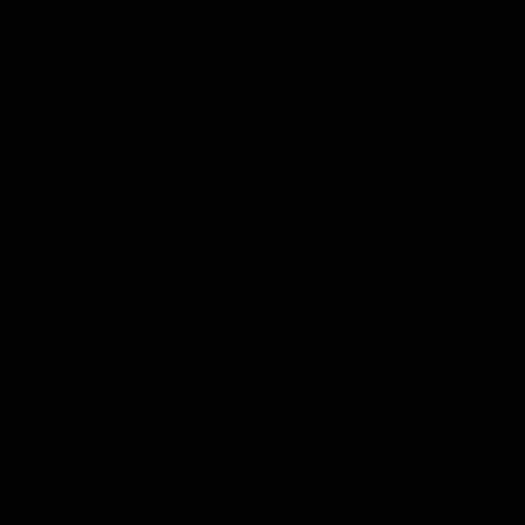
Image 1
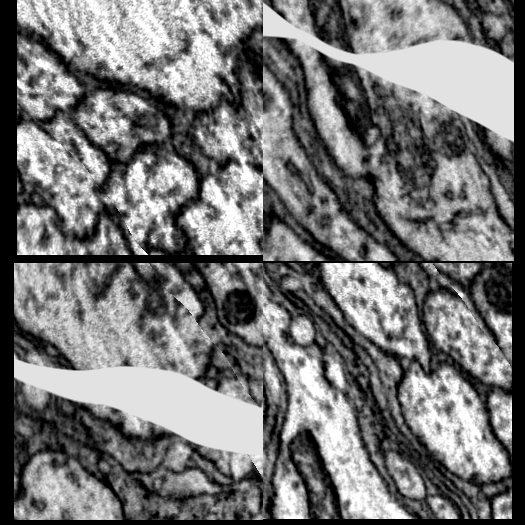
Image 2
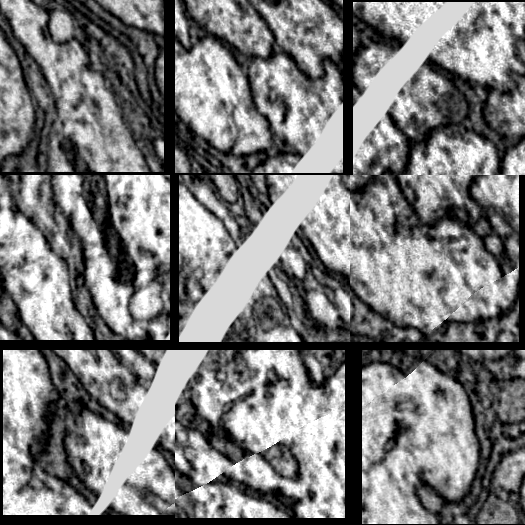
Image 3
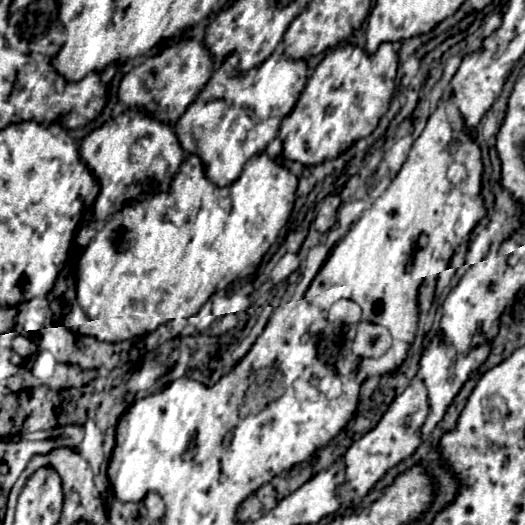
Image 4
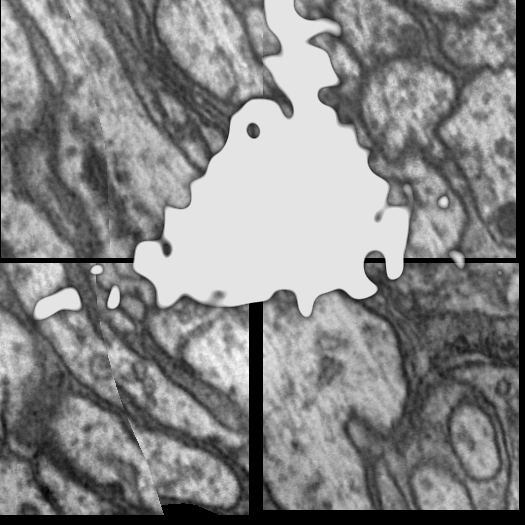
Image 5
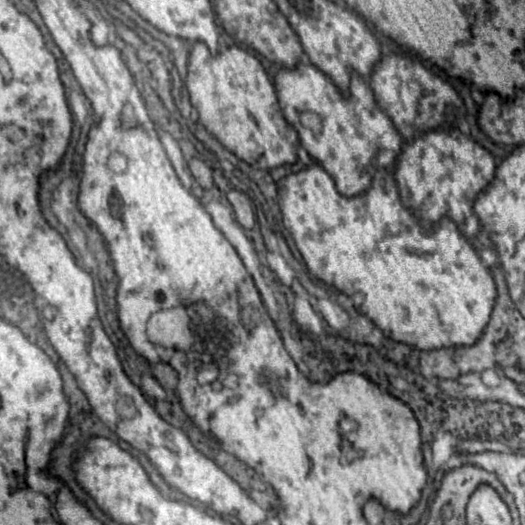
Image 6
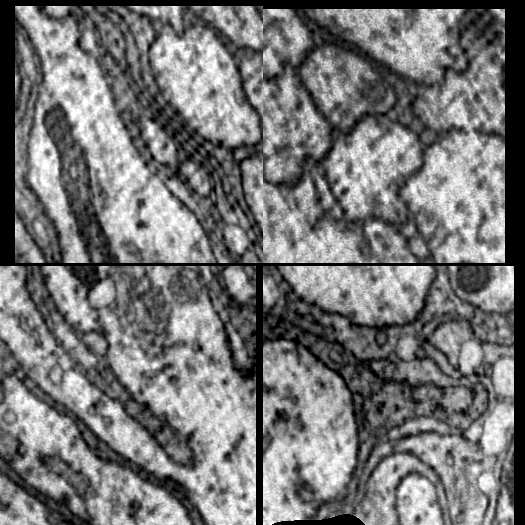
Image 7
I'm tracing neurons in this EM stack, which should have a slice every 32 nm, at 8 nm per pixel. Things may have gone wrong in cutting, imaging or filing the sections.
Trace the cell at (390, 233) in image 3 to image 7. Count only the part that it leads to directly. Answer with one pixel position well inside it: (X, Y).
(374, 271)

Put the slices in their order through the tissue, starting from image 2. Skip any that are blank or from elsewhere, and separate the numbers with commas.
2, 7, 3, 5, 6, 4

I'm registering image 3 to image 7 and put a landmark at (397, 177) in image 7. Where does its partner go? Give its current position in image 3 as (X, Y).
(468, 179)

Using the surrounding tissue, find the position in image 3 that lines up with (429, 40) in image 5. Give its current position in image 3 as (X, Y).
(469, 106)

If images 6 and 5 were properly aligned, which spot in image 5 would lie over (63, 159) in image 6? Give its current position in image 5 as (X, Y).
(41, 128)

